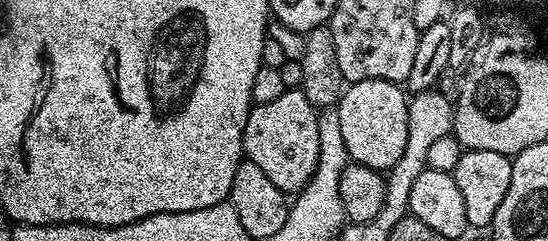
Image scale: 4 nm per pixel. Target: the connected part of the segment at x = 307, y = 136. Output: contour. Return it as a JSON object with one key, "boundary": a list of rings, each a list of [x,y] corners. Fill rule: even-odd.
{"boundary":[[[300,88],[287,89],[280,96],[276,96],[276,100],[268,100],[268,104],[254,104],[250,107],[250,115],[242,133],[242,153],[252,164],[260,164],[261,170],[268,175],[268,180],[272,180],[272,184],[276,184],[276,188],[280,188],[287,196],[297,195],[299,190],[303,190],[318,167],[320,160],[318,116],[319,111]]]}

